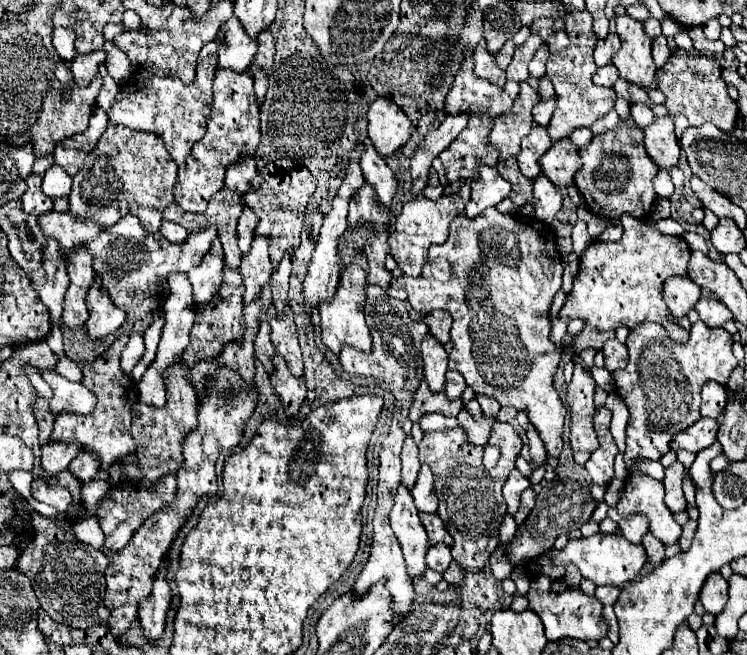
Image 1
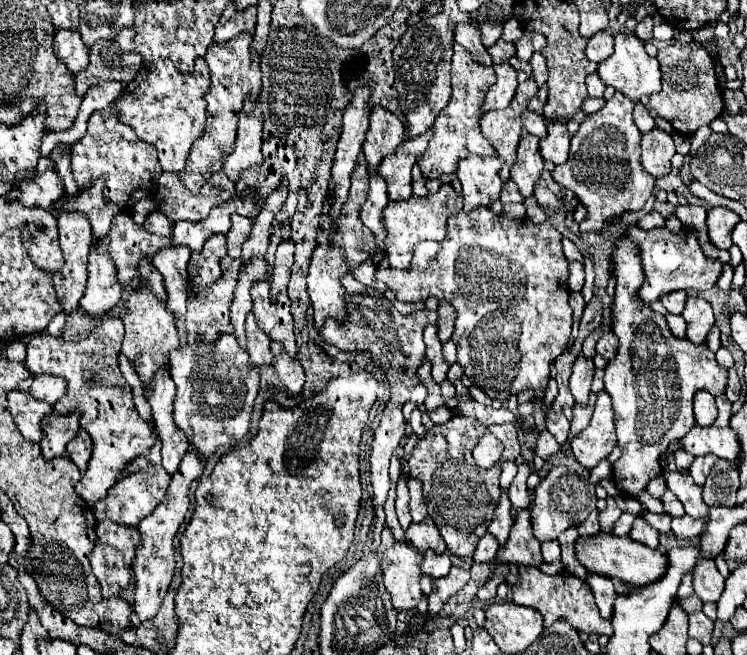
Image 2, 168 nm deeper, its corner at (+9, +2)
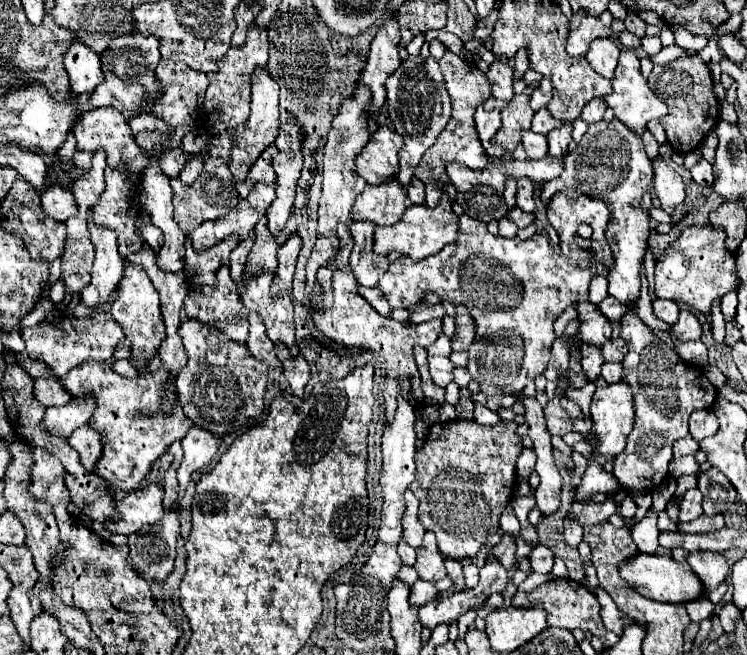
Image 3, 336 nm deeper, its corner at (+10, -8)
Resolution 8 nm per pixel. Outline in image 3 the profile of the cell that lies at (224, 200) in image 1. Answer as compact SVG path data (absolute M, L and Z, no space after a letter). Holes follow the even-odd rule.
M210 164L210 168L202 172L200 180L196 180L190 188L186 188L178 178L170 180L170 186L174 194L174 220L184 232L192 232L202 222L214 220L238 204L238 192L234 188L234 178L228 170L228 164Z

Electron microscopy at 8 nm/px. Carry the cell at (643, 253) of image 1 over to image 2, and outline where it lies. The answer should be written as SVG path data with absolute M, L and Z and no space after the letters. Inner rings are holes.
M631 226L627 230L627 236L641 246L641 258L643 258L643 270L645 270L645 282L639 290L639 298L647 304L659 300L663 294L673 290L685 290L685 288L699 288L699 292L709 290L717 284L723 264L719 260L709 260L699 244L697 232L693 228L685 228L685 236L671 232L669 228L657 228L657 230L643 230L639 226Z

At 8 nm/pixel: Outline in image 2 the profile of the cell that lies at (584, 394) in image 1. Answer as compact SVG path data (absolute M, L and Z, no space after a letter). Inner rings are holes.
M579 354L575 364L573 364L573 372L571 372L571 392L573 392L575 400L581 402L581 404L587 402L587 396L591 392L593 372L595 372L593 360L585 358L583 354Z

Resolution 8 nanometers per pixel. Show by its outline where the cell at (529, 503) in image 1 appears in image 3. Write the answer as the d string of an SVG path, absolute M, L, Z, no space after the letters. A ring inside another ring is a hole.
M536 544L530 554L528 554L528 560L530 560L530 568L532 572L538 572L538 574L548 574L552 570L552 560L554 560L554 554L550 548L546 546L540 546Z

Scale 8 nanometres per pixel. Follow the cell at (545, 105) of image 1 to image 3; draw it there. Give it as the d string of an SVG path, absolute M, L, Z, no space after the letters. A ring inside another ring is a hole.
M532 130L522 132L522 146L524 146L528 158L544 158L548 154L546 138L542 134L532 132Z

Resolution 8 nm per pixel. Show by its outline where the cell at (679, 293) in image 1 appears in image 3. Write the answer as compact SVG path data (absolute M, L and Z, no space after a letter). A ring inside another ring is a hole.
M654 300L654 314L666 324L676 324L678 320L678 304L674 300Z

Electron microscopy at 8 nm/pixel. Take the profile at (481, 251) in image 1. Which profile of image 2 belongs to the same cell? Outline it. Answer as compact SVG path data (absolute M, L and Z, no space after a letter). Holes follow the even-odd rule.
M479 206L471 212L459 212L455 216L449 218L449 228L447 228L447 238L443 242L421 242L415 248L415 256L413 262L409 264L407 270L395 270L389 268L385 272L385 282L387 288L391 288L397 294L397 300L401 302L419 302L425 300L429 296L435 296L439 300L447 300L455 306L457 310L457 320L455 320L455 334L453 334L453 342L457 346L457 362L465 368L465 376L469 376L475 386L479 386L489 398L493 400L507 400L509 394L517 394L525 388L537 390L537 388L547 388L547 380L549 380L549 366L551 362L563 354L569 334L571 334L571 308L569 308L569 286L567 286L567 278L569 278L569 262L563 256L563 246L561 246L561 234L549 224L533 224L529 218L523 220L511 220L505 218L503 214L493 214L489 208Z

